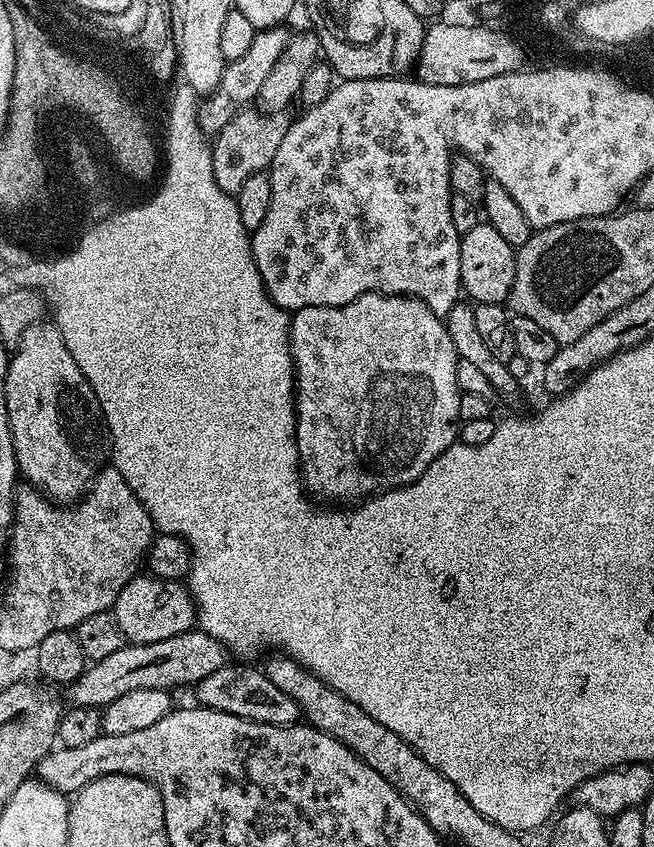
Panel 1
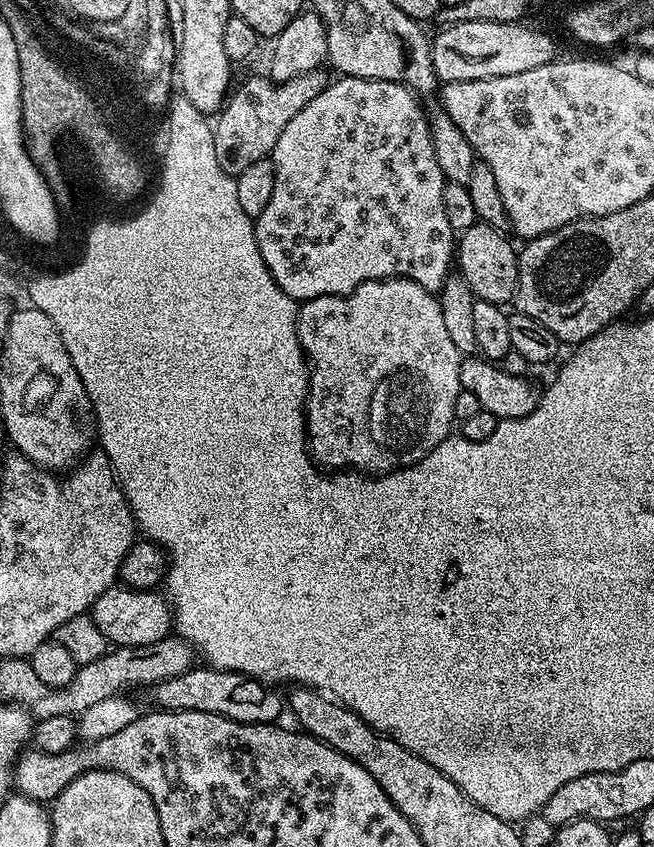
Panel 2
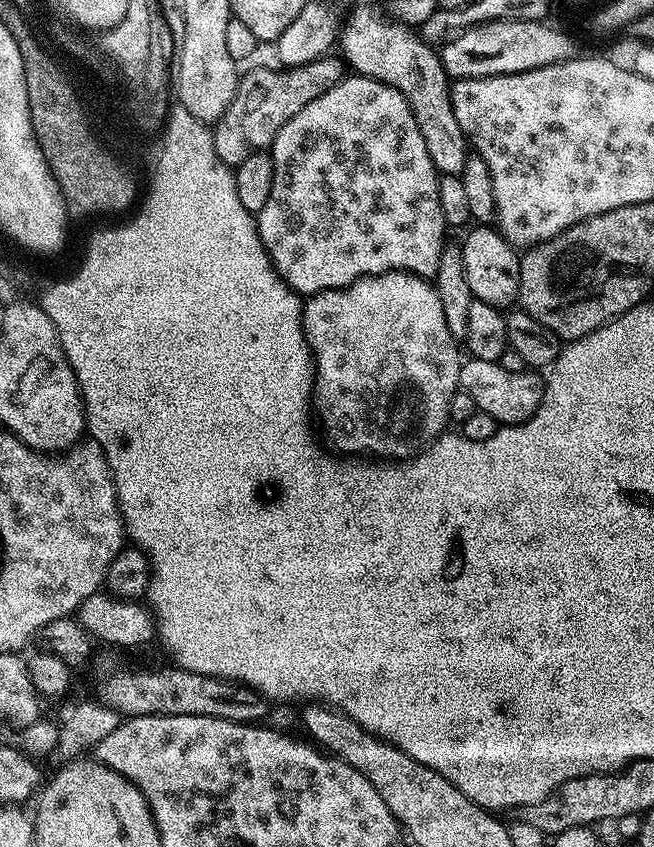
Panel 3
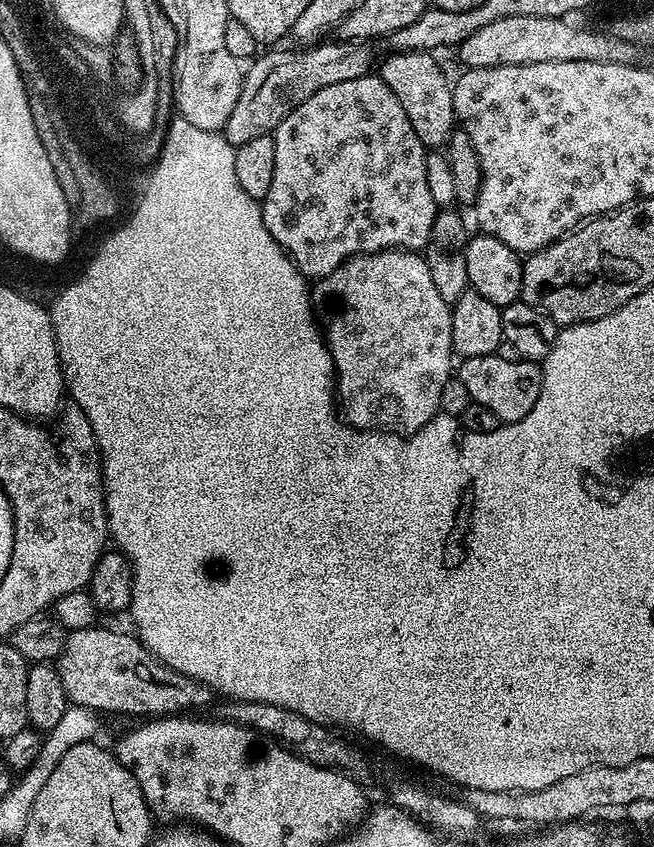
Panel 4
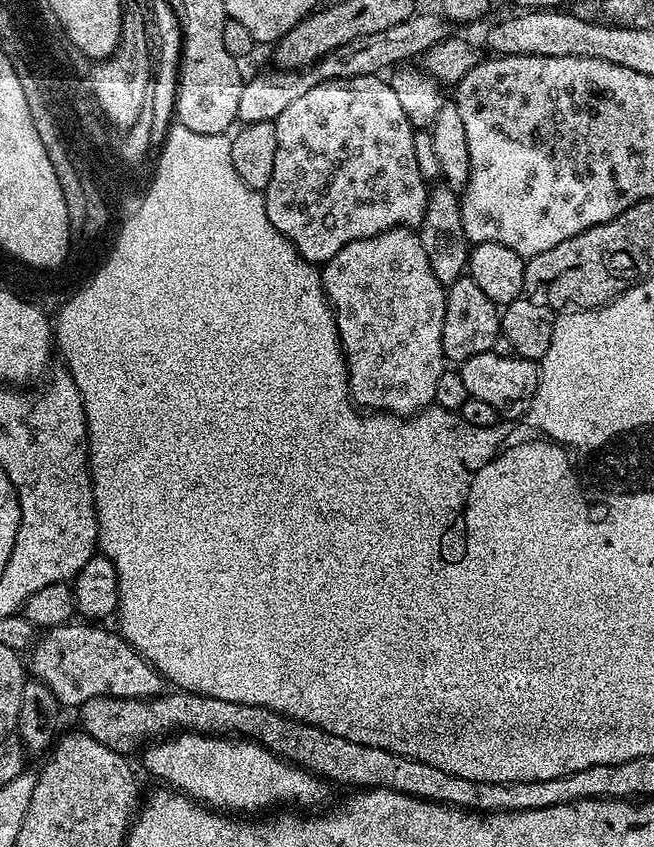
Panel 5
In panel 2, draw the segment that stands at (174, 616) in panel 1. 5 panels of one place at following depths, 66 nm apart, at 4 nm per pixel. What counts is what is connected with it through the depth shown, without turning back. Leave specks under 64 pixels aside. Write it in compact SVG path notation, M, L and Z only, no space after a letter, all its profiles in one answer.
M113 586L93 602L90 609L92 621L102 630L109 645L122 648L145 648L169 639L174 628L172 609L159 591L138 592L135 588Z

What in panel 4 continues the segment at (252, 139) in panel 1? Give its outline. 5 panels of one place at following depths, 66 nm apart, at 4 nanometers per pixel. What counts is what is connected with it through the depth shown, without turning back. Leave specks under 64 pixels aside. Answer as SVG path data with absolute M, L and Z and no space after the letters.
M337 39L336 44L324 43L305 47L305 52L268 50L265 56L257 55L247 65L238 102L234 102L234 110L222 130L233 146L250 142L250 138L269 135L298 105L306 102L306 98L318 94L318 90L362 78L373 71L374 60L372 64L372 52L367 43L342 39Z

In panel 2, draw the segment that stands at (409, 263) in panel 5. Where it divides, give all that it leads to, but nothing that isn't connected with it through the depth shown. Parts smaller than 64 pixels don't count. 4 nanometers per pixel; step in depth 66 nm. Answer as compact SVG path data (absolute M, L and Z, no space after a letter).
M405 278L371 280L365 284L359 284L347 296L319 296L313 300L305 300L299 305L296 314L296 329L300 344L304 347L304 355L310 365L306 427L308 429L308 446L317 465L328 470L349 468L367 470L372 474L394 472L397 468L409 468L411 464L418 463L426 454L430 454L430 450L434 450L434 446L441 444L453 431L454 425L457 423L454 414L454 398L458 398L458 394L462 391L460 387L462 353L458 350L458 346L454 346L454 342L450 342L450 333L447 332L442 318L439 299L415 280Z

